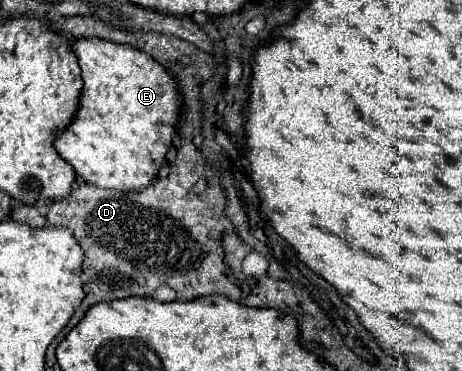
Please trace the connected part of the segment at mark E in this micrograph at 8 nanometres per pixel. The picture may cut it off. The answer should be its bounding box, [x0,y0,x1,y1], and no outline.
[56,38,184,192]

